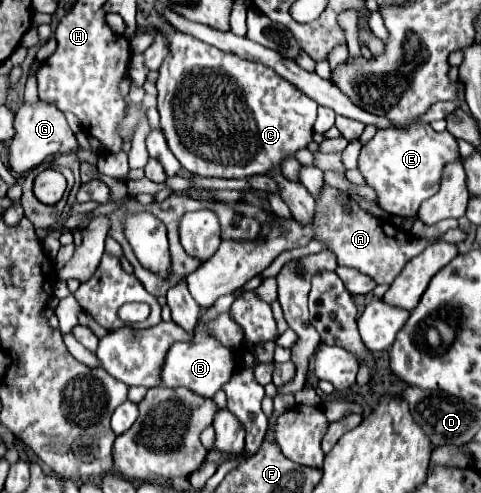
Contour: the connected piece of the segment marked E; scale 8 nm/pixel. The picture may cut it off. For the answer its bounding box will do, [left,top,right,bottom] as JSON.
[358,124,458,216]

